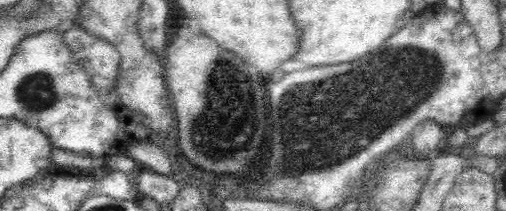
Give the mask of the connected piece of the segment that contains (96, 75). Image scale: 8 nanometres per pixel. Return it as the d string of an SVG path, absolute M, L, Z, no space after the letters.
M70 23L61 31L61 43L67 47L68 52L71 53L73 61L77 63L87 75L91 89L95 91L95 96L104 104L105 108L114 110L116 116L122 121L122 126L132 132L132 138L136 142L148 142L151 138L151 125L147 125L142 116L137 113L129 115L125 106L121 104L121 96L118 89L121 79L121 63L122 59L118 49L102 37L96 36L91 32L87 32L85 28L79 25Z

